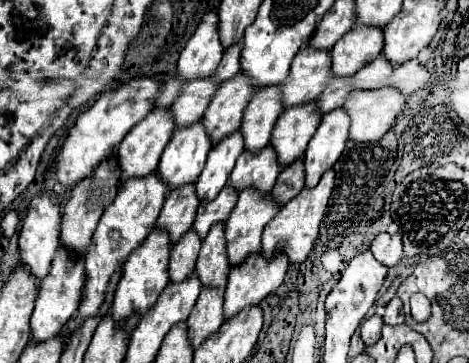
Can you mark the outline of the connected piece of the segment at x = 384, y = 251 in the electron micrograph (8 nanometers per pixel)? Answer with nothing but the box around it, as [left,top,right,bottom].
[370,233,404,267]

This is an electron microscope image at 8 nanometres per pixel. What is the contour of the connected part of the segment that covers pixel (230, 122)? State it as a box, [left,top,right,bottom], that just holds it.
[202,75,254,145]

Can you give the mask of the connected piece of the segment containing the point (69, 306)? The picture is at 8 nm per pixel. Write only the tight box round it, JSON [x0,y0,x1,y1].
[30,251,82,343]

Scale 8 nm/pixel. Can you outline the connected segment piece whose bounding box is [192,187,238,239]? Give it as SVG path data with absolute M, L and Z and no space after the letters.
M224 187L214 201L200 203L194 225L192 225L192 229L198 233L200 239L204 239L208 235L210 227L214 227L218 223L226 223L226 219L230 217L230 213L236 205L236 199L238 199L238 195L234 195L234 191L230 191L230 187Z

